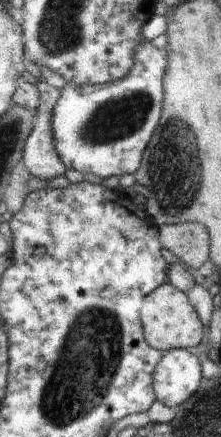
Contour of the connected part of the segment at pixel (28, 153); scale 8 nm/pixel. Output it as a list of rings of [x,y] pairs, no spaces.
[[[38,80],[35,85],[38,90],[39,106],[33,113],[33,126],[23,145],[22,160],[32,176],[47,181],[63,176],[66,171],[57,156],[51,128],[53,108],[61,92],[44,80]]]

